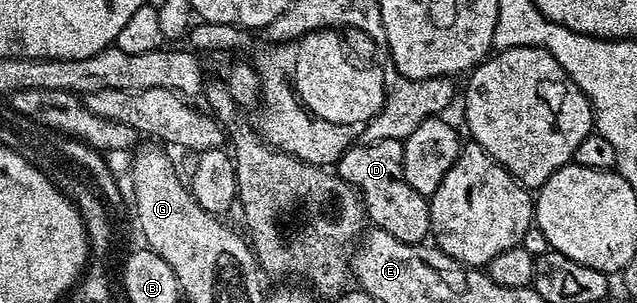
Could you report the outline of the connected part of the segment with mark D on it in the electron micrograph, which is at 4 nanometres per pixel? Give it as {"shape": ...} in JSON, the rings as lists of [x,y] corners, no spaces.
{"shape":[[[379,139],[379,143],[366,145],[354,143],[335,163],[335,172],[361,194],[365,216],[376,228],[387,231],[403,244],[420,245],[431,233],[429,203],[411,187],[411,183],[407,183],[403,175],[401,160],[404,150],[404,144],[395,139]]]}

